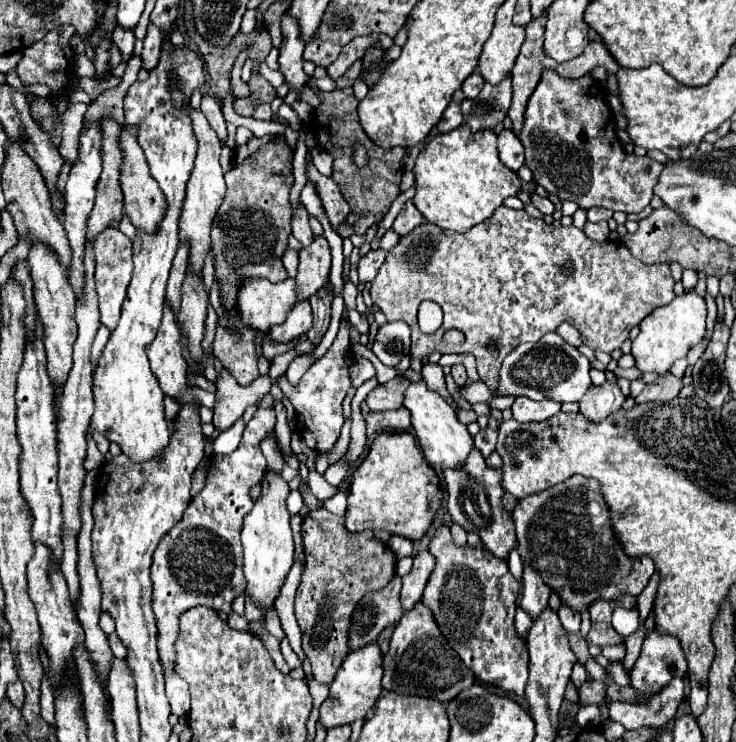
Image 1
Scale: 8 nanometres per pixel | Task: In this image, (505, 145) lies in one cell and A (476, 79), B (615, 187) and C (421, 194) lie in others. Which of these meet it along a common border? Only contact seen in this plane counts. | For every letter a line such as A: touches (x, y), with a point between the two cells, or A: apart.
A: apart
B: touches (522, 147)
C: touches (500, 159)

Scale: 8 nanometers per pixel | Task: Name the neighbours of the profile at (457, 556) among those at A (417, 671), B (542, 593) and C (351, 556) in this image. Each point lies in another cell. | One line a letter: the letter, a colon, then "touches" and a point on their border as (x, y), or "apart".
A: touches (448, 642)
B: touches (519, 595)
C: apart

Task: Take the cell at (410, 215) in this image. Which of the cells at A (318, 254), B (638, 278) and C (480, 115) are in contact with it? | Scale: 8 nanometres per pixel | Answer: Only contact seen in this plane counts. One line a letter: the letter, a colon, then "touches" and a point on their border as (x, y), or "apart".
A: apart
B: touches (413, 229)
C: apart

